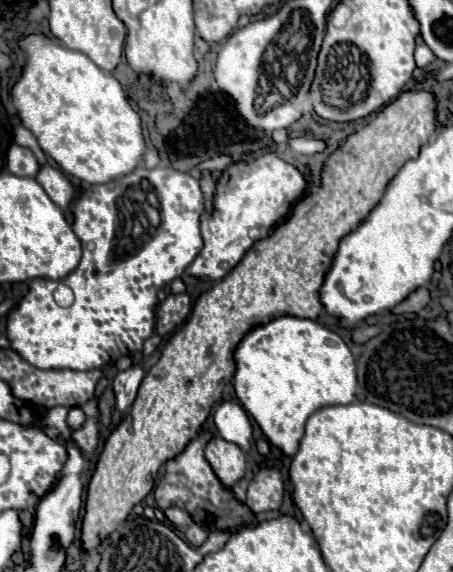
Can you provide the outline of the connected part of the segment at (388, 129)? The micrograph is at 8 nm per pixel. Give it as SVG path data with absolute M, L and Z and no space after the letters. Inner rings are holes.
M428 91L400 95L366 127L350 135L346 147L330 155L324 163L322 187L300 199L288 221L276 227L270 237L256 241L240 265L200 295L182 331L170 337L158 363L146 373L132 405L136 407L136 421L134 415L128 415L106 439L88 483L80 535L82 551L96 549L116 531L132 507L154 489L154 471L182 453L196 437L224 385L234 377L234 351L250 329L282 315L316 319L322 313L316 289L320 289L324 269L328 269L340 237L372 211L388 181L404 161L416 157L434 129L434 97Z

